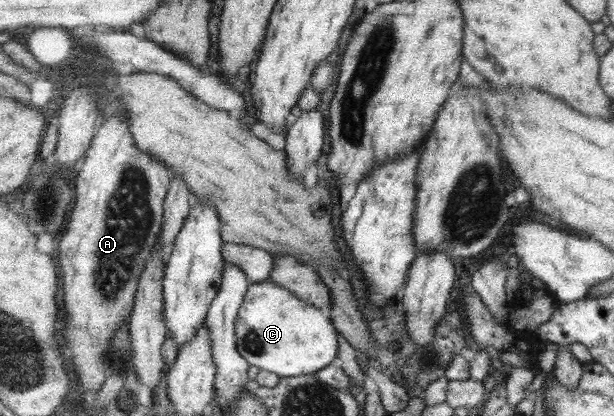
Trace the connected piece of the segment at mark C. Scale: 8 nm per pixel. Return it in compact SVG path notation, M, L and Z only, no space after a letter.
M271 281L251 285L236 323L239 352L252 365L280 378L315 374L328 367L338 355L338 332L327 312Z

